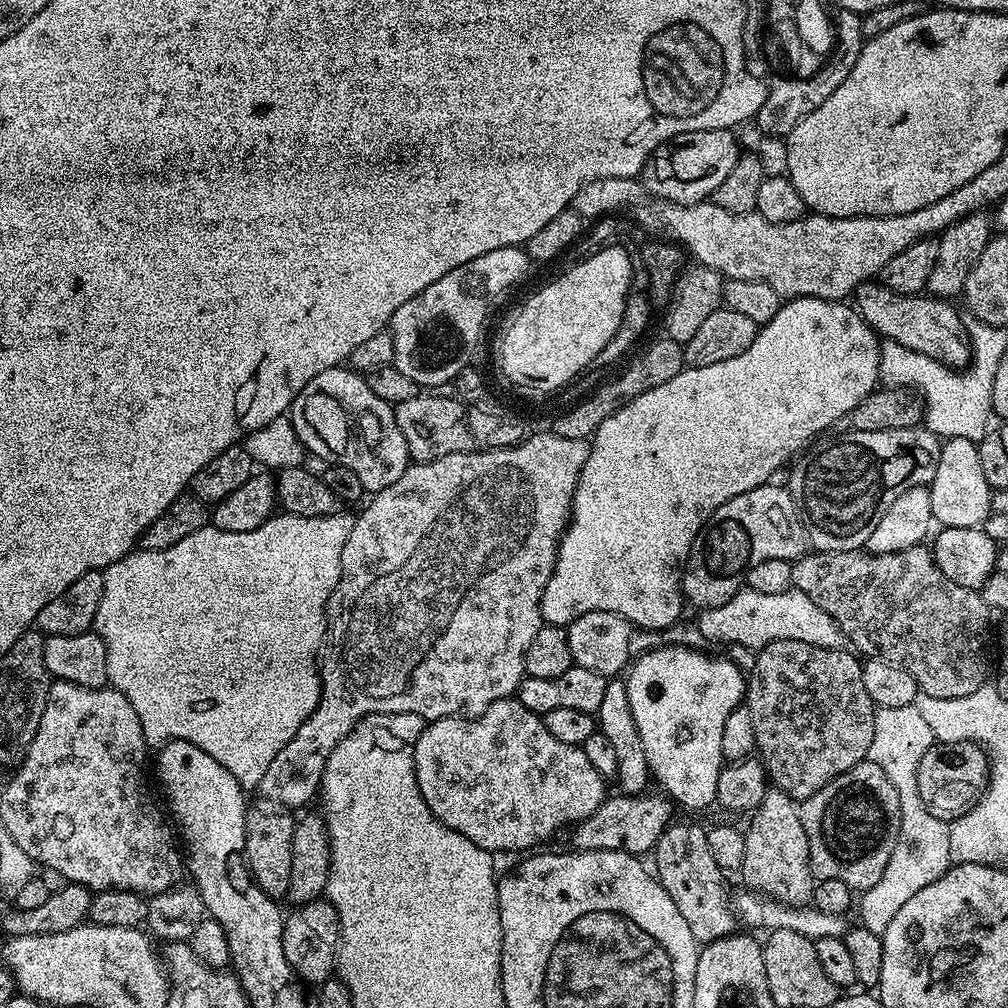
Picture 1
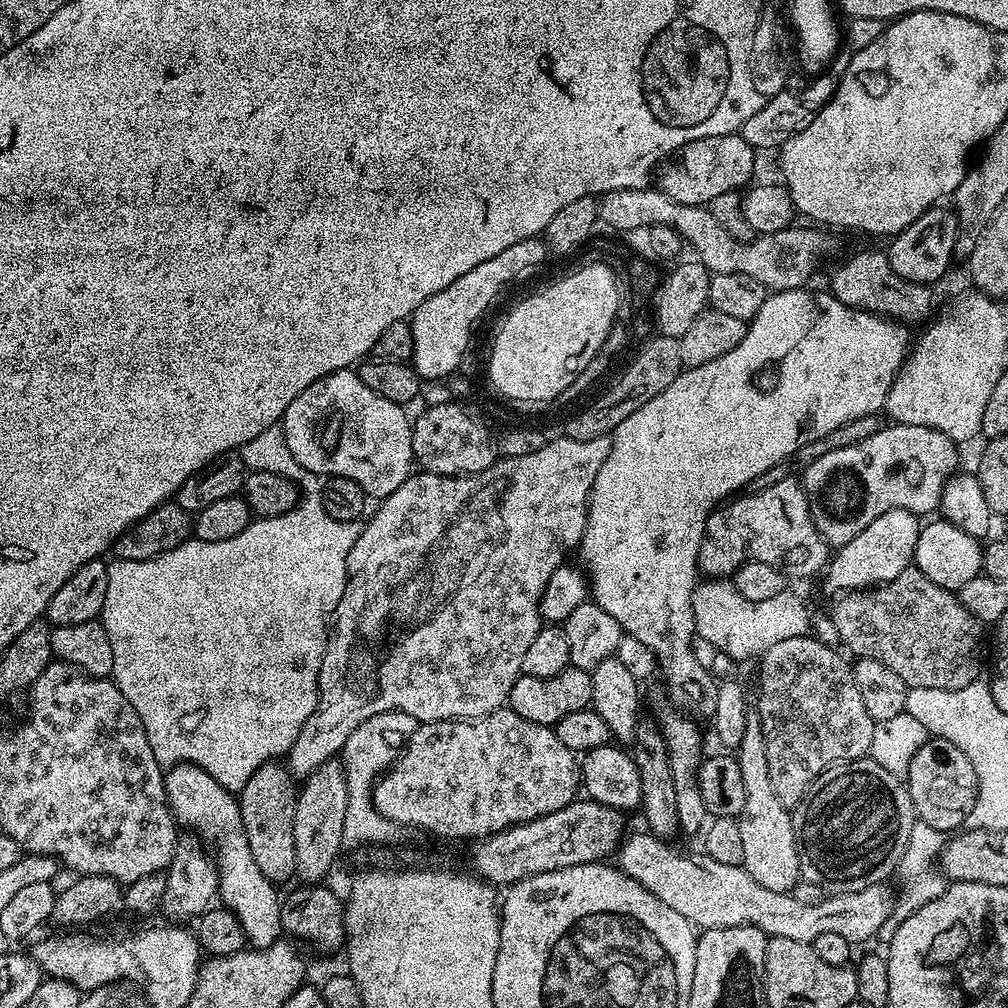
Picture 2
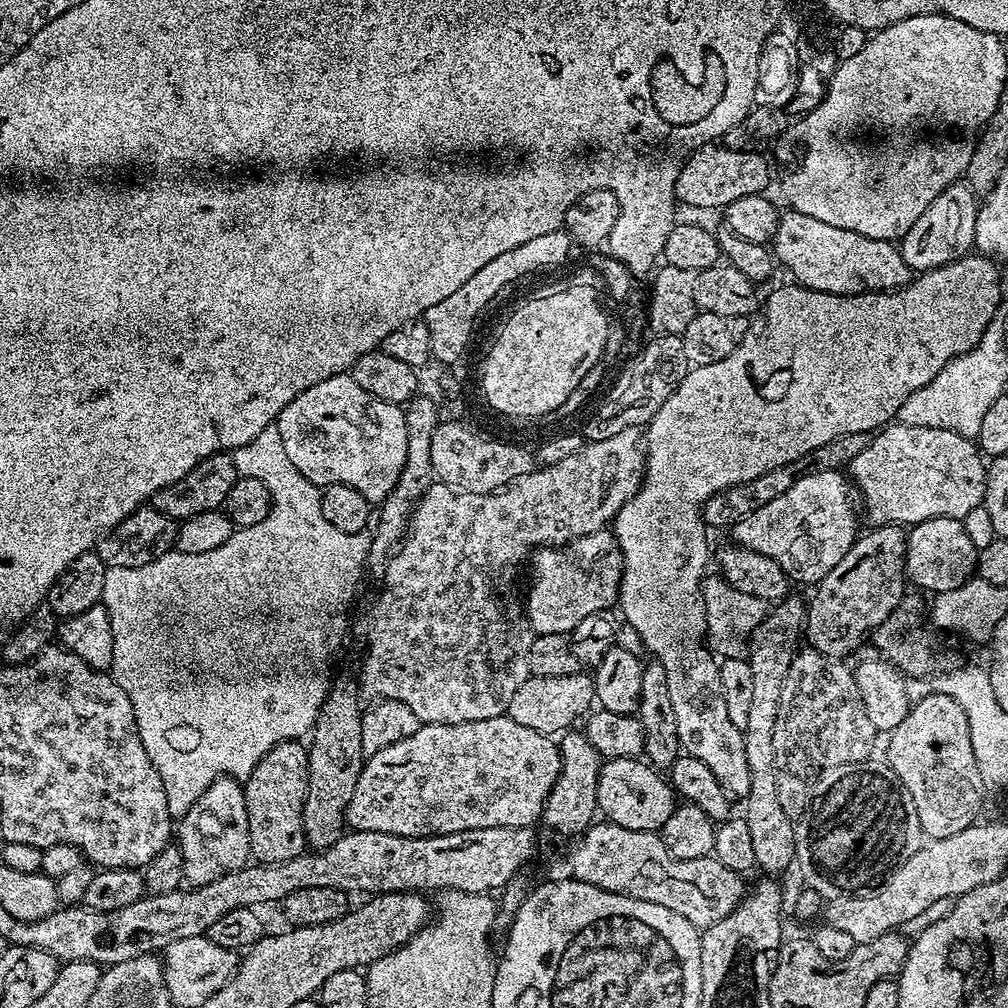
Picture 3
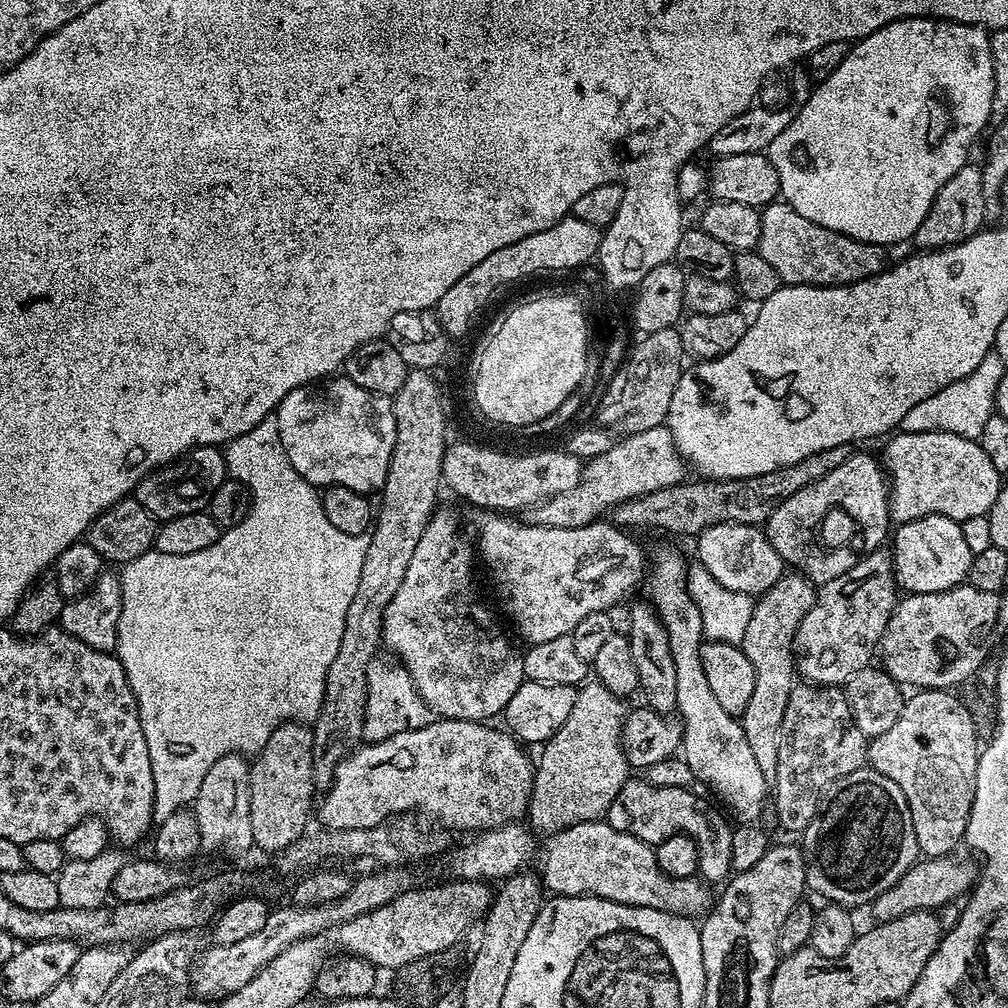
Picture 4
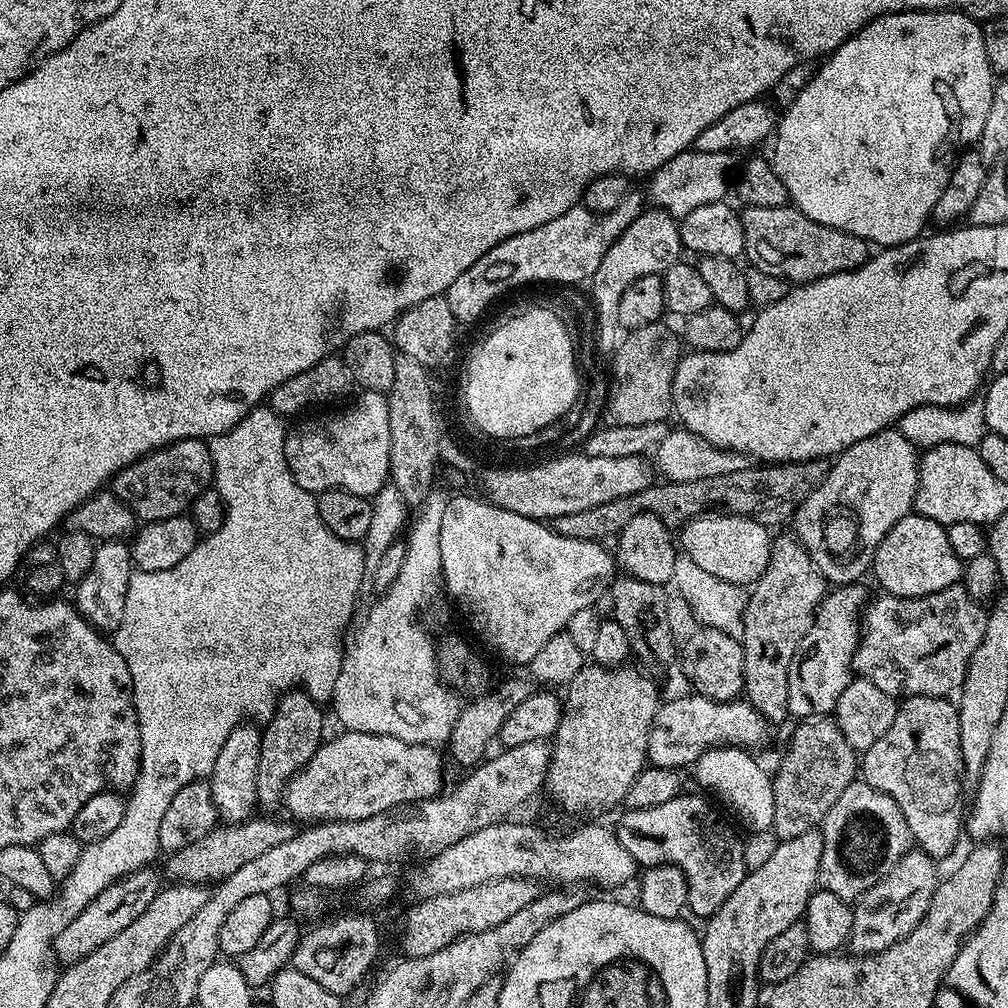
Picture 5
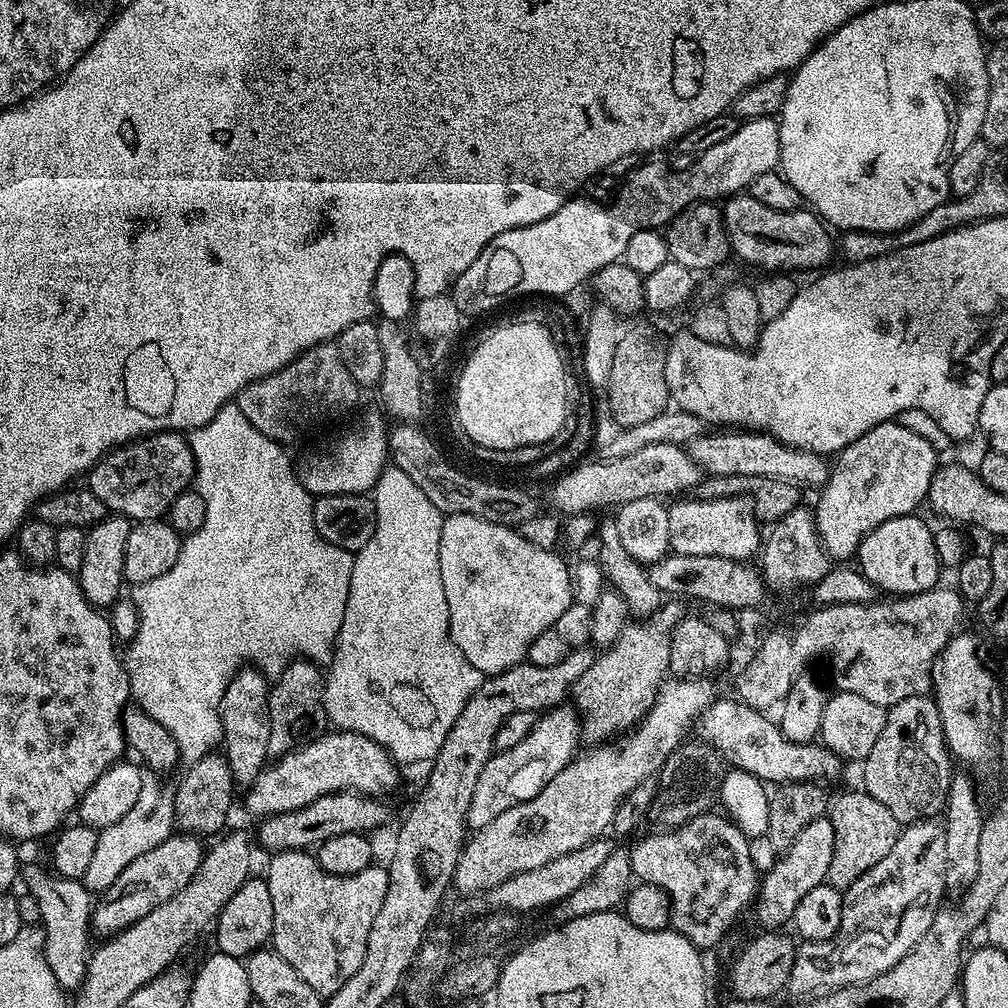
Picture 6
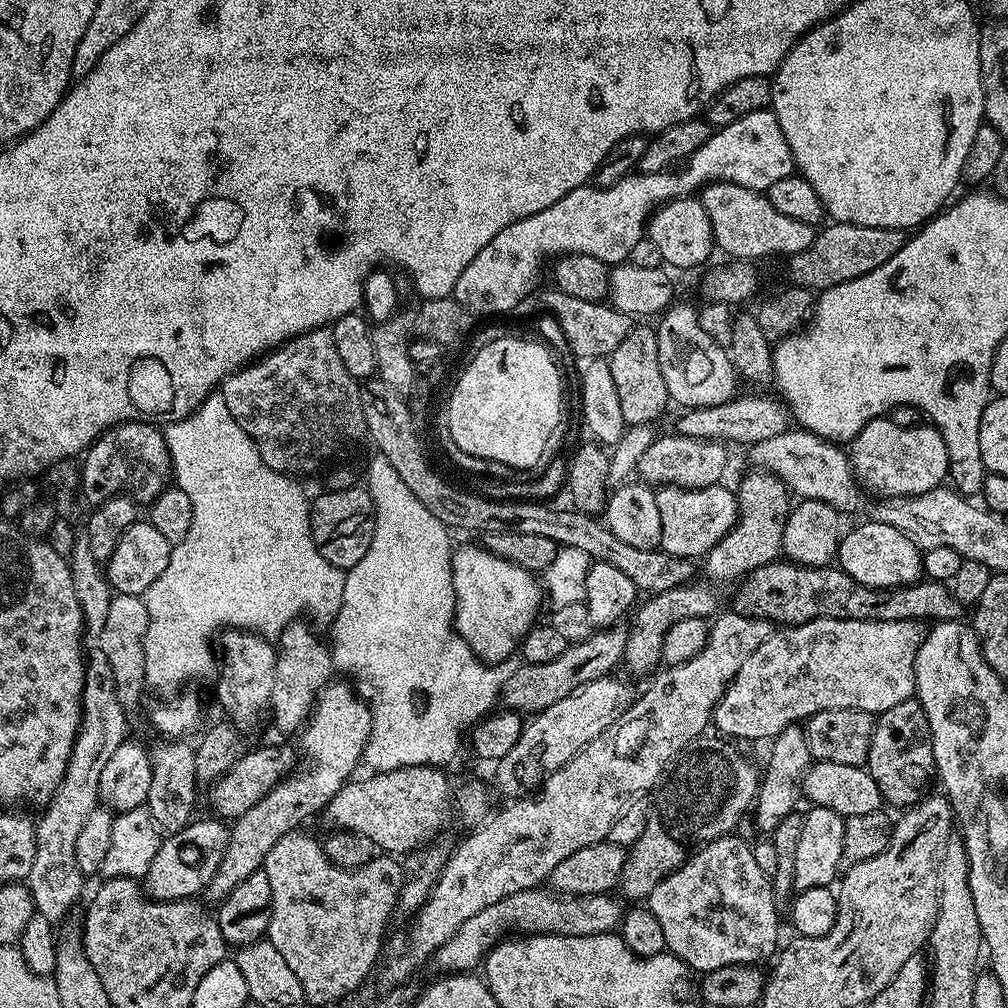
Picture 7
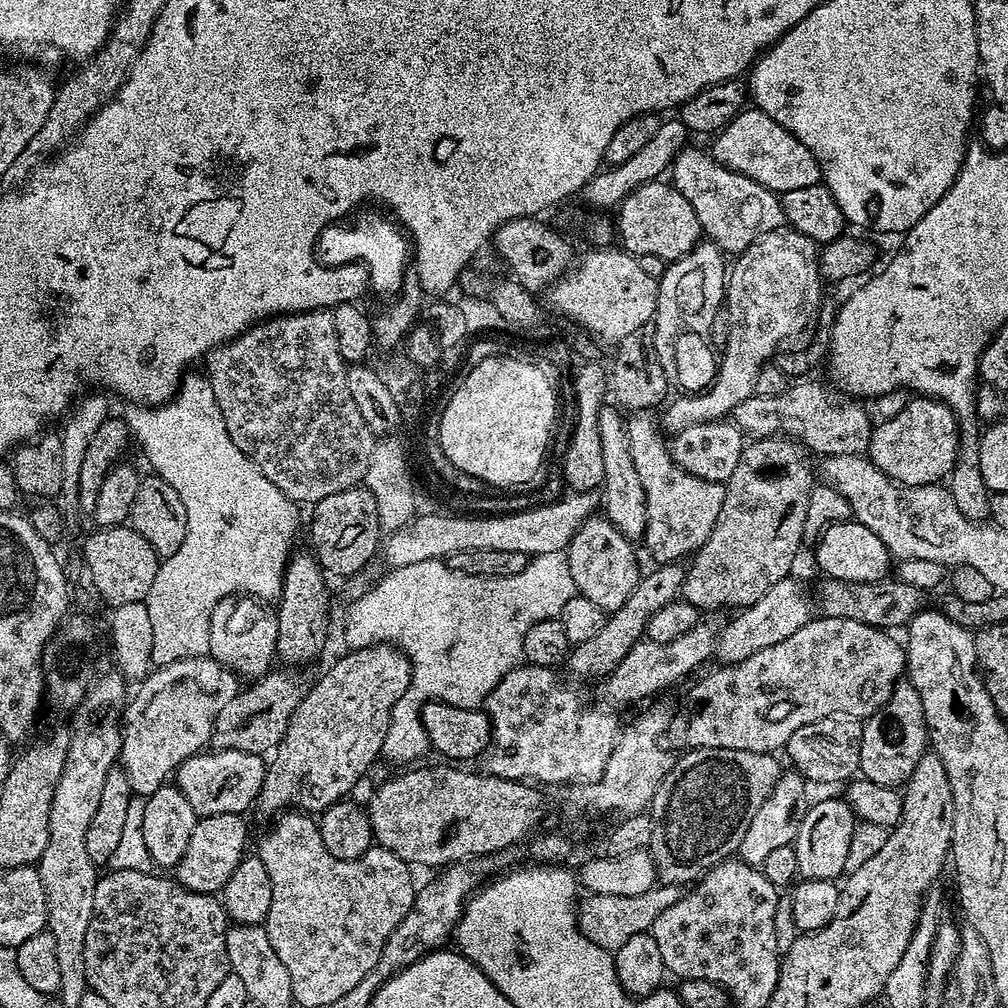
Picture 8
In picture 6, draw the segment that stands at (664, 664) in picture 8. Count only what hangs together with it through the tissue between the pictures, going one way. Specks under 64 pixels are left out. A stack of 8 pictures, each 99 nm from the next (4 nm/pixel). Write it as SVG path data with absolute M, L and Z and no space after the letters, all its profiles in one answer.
M572 706L547 709L537 719L534 730L518 742L518 746L510 746L510 750L496 752L482 766L482 774L478 774L478 786L474 786L474 798L470 798L467 827L475 830L494 822L502 810L510 810L510 806L525 804L534 798L557 774L577 755L576 747L582 744L582 721Z

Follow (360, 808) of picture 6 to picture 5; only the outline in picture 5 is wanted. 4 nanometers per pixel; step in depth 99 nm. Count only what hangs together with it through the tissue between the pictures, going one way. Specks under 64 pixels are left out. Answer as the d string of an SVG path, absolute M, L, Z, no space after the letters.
M258 816L245 820L243 824L221 823L212 828L210 834L198 838L198 842L190 842L190 846L171 853L165 859L168 861L164 864L163 875L165 877L168 875L167 879L172 882L215 886L230 874L234 874L238 866L246 866L246 862L259 858L274 846L279 846L282 842L290 842L294 828L291 828L286 821L267 820L264 816Z

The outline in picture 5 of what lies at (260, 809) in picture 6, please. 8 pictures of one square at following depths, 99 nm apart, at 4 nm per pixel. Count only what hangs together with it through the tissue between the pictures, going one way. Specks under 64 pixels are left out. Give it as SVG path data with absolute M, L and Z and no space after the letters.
M341 731L341 736L325 739L320 749L306 762L301 772L292 776L284 792L283 807L289 808L302 822L326 820L361 820L379 812L393 811L397 806L407 806L417 800L428 800L441 795L440 783L444 780L444 764L435 747L430 744L411 744L382 734Z

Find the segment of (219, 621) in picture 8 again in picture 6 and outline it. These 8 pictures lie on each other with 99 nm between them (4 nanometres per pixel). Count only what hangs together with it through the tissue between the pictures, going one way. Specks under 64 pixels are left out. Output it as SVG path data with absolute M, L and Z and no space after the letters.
M245 666L234 674L226 686L220 703L222 718L222 755L228 759L233 781L237 785L247 786L269 763L268 747L270 746L270 710L268 709L269 677L259 668Z

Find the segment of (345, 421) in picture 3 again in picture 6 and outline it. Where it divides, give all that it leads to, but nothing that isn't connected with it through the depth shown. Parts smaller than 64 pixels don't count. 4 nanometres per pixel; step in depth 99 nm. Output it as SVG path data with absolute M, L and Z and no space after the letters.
M368 412L336 445L329 456L320 456L305 472L302 472L304 489L313 497L333 496L334 494L368 494L373 491L378 478L389 463L388 429L384 420L376 412Z

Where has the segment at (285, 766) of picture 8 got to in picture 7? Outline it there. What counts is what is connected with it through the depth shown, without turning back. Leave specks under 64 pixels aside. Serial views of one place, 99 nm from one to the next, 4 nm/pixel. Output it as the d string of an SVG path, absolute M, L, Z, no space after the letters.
M330 682L316 695L308 723L298 736L298 752L302 757L299 763L269 790L262 802L254 802L246 814L231 821L222 866L218 866L206 889L206 896L213 902L224 900L234 886L250 878L250 874L261 871L274 842L288 832L297 831L311 816L319 817L330 798L334 798L334 794L353 779L355 772L352 771L361 767L364 747L372 729L372 710L351 683L336 683Z

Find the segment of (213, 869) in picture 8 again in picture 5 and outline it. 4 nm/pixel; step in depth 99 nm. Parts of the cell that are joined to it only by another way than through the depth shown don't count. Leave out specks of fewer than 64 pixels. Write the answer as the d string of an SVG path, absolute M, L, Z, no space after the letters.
M151 867L140 868L106 886L106 890L102 890L102 894L98 894L98 898L94 898L94 902L90 902L90 906L86 906L86 910L82 910L82 914L78 914L78 918L74 918L74 922L70 922L70 926L66 926L66 930L62 930L62 934L52 940L53 957L59 963L61 960L64 966L76 964L86 958L86 954L94 954L102 942L110 942L110 938L126 930L126 926L130 926L130 922L134 922L134 918L138 918L138 914L142 914L142 910L146 910L146 906L150 906L150 902L154 902L160 893L161 877L156 877L152 871Z

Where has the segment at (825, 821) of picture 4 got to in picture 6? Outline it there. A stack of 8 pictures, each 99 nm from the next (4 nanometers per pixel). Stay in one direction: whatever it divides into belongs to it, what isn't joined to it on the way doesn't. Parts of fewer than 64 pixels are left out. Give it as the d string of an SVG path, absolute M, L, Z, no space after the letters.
M863 790L844 792L837 800L835 797L830 804L830 819L834 826L834 858L830 858L827 883L847 890L870 866L878 866L890 854L890 846L900 837L902 825L878 798Z

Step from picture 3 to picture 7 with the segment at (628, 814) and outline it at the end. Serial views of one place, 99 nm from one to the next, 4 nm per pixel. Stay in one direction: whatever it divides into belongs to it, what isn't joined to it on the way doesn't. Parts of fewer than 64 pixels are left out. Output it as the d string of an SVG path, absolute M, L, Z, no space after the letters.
M729 834L693 851L684 867L674 869L658 886L654 886L646 901L654 918L658 918L662 925L665 949L696 974L718 970L718 966L759 965L760 960L766 959L768 955L771 957L778 948L776 935L780 932L781 913L772 897L771 879L759 868L752 853L752 844L738 837Z

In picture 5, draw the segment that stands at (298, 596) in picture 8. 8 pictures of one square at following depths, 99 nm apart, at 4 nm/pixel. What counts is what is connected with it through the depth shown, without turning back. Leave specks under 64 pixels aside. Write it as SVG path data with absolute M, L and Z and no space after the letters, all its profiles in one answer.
M303 690L285 692L276 704L276 711L271 713L269 720L272 721L266 726L263 725L260 733L258 782L256 783L256 802L261 809L276 807L279 809L281 807L284 792L292 781L293 774L301 772L306 766L306 762L310 762L310 758L314 758L314 754L320 749L320 745L326 736L324 733L324 712L320 707L321 705Z

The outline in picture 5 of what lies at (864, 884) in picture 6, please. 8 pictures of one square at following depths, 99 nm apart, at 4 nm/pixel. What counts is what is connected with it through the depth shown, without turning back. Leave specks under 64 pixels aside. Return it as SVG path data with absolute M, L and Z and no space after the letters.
M909 850L905 856L866 894L855 901L852 909L852 938L850 948L856 954L871 954L889 948L894 942L906 938L918 922L927 914L936 893L937 861L919 850Z

